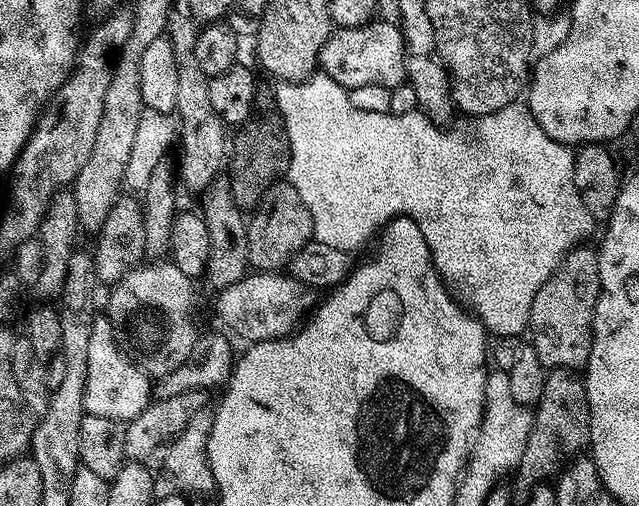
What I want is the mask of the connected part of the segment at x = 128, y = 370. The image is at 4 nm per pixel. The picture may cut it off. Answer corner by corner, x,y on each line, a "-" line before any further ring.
100,314
93,319
90,330
90,346
86,362
86,394
84,410
90,416
107,416
128,412
128,420
138,418
154,399
153,381
148,381
149,373
140,367
131,355
118,343
114,325
107,315

